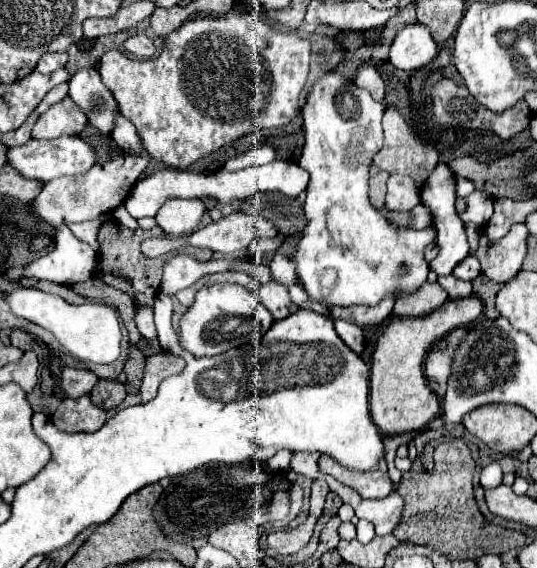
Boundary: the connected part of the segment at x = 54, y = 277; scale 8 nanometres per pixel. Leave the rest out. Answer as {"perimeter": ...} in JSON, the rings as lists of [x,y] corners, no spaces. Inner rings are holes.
{"perimeter":[[[65,226],[55,228],[55,240],[57,240],[55,250],[53,250],[53,252],[49,252],[49,254],[45,254],[45,256],[41,256],[41,258],[37,258],[37,260],[33,260],[29,266],[25,266],[23,276],[21,276],[19,280],[23,278],[36,278],[37,280],[51,280],[51,282],[55,282],[55,284],[73,286],[73,284],[77,284],[77,282],[85,282],[85,280],[89,280],[89,278],[93,276],[93,272],[95,272],[95,268],[93,268],[93,266],[95,266],[95,250],[93,250],[87,242],[77,240],[77,238],[71,234],[71,230],[69,230],[69,228],[65,228]]]}

